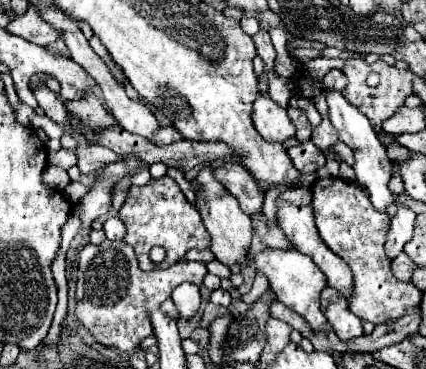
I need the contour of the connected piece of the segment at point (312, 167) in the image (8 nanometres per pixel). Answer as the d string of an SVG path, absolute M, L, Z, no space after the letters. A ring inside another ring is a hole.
M310 140L308 142L302 142L298 146L288 148L288 154L290 154L292 164L294 164L294 168L298 172L316 172L326 162L324 152L318 150Z

